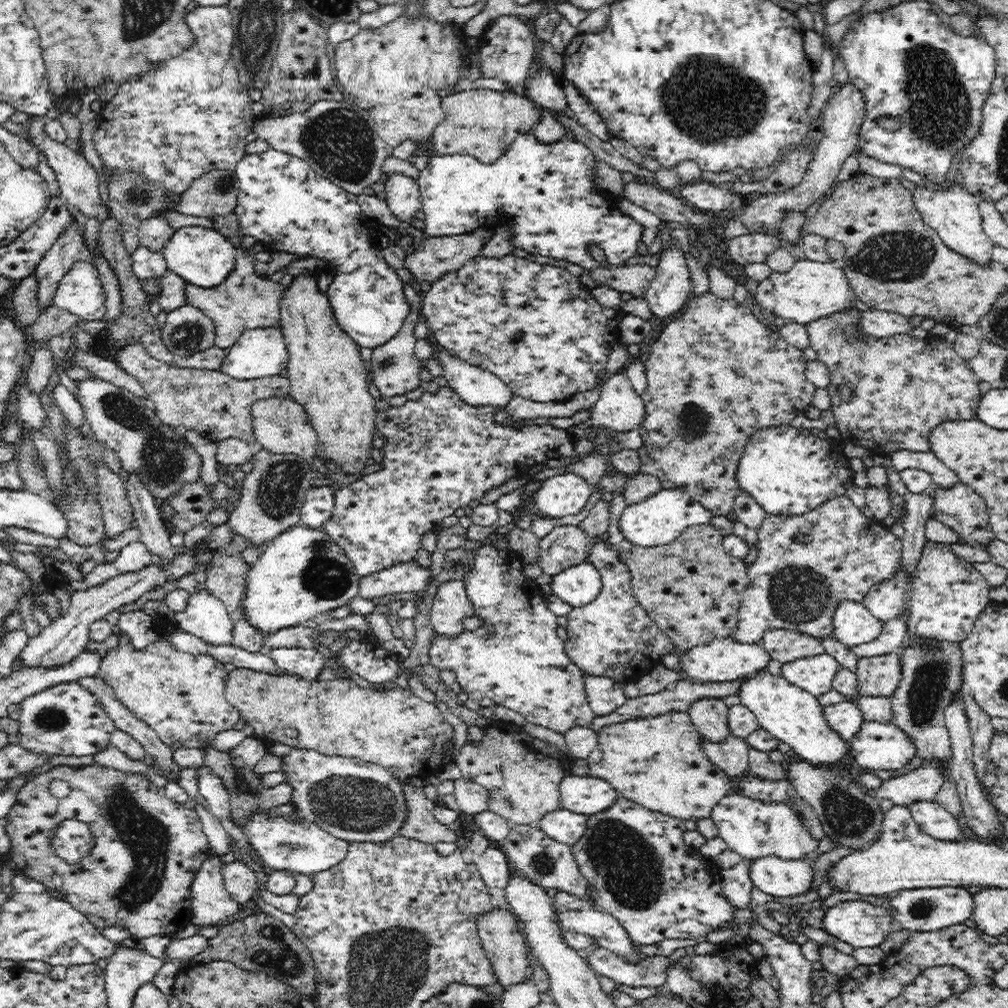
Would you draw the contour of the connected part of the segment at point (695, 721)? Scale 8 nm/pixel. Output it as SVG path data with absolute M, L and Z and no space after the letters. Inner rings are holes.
M703 697L692 700L686 714L699 734L712 742L718 742L730 733L727 726L728 710L723 698Z

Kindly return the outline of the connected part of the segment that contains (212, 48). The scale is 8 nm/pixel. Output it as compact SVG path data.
M220 4L220 6L197 6L187 13L186 22L191 31L196 35L196 42L186 49L180 56L174 59L165 60L162 64L158 64L158 68L152 69L150 72L141 74L136 78L132 78L128 83L119 86L116 95L108 103L106 102L102 112L98 114L97 129L98 133L93 136L95 150L99 153L101 160L108 168L118 169L138 169L142 175L146 175L148 179L164 185L169 192L182 194L190 186L192 182L199 178L202 174L210 170L235 170L238 160L242 158L245 152L246 136L251 132L252 122L256 119L250 110L250 102L252 98L246 92L246 88L242 88L240 78L238 78L238 70L234 62L232 47L235 41L235 28L233 25L233 14L230 12L229 5Z

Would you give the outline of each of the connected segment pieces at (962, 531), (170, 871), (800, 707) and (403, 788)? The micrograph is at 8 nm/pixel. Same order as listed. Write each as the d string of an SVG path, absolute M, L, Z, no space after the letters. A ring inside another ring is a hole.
M962 482L954 488L934 488L932 493L932 516L949 526L962 538L962 542L971 546L978 546L993 538L989 525L989 514L985 500L970 486Z
M58 765L42 772L35 776L33 779L26 780L25 784L19 788L19 791L15 794L16 800L14 804L10 806L10 810L6 812L6 826L4 828L5 833L10 840L10 849L7 853L10 853L10 860L14 862L15 874L24 874L32 880L39 880L48 886L51 892L57 895L65 893L67 901L73 904L80 912L87 914L95 914L96 916L103 918L107 924L118 923L124 925L130 929L132 934L132 942L140 940L142 937L148 937L151 935L171 935L187 926L187 923L191 920L191 902L190 902L190 880L194 876L194 872L200 868L203 860L206 860L210 854L213 854L213 850L208 843L208 838L204 833L204 826L200 821L200 816L195 810L190 810L184 807L184 805L178 804L172 800L169 800L165 796L165 790L163 788L156 788L146 778L146 775L137 775L127 772L120 772L110 767L102 765L82 765L82 766L69 766ZM54 780L62 780L66 782L70 787L70 792L64 796L64 798L56 798L52 792L50 792L50 784ZM76 820L88 825L92 839L94 839L94 846L86 852L86 856L82 856L76 864L70 864L63 858L57 855L56 849L53 845L54 833L57 828L61 826L64 821Z
M765 667L740 679L736 696L738 702L754 714L759 729L768 731L778 741L788 743L804 760L812 764L850 763L847 741L839 739L824 723L821 704L810 692L790 683L781 675L770 674Z
M400 781L400 791L406 803L406 816L402 820L396 835L407 839L434 845L437 842L456 843L456 833L451 826L439 823L433 815L438 801L430 801L424 793L424 787Z

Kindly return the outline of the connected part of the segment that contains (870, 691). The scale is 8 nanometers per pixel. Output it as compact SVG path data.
M897 651L860 658L853 667L857 679L855 695L892 697L901 680L900 660Z

